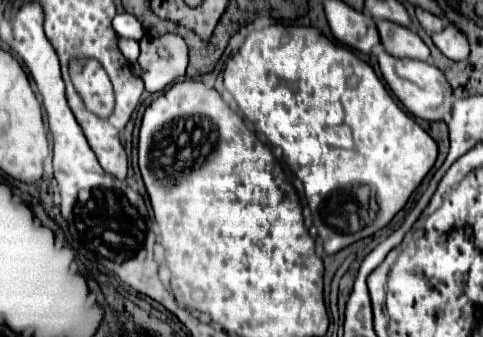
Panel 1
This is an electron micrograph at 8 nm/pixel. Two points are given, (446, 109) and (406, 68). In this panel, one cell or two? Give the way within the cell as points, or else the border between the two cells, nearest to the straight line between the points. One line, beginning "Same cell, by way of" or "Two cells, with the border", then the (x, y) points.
Same cell, by way of (447, 95)

